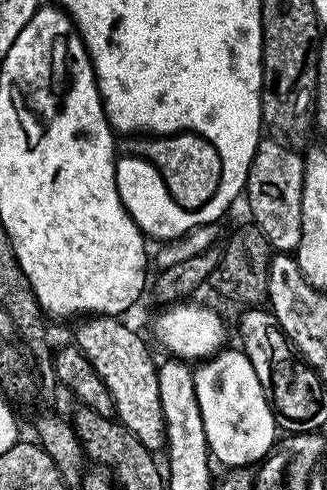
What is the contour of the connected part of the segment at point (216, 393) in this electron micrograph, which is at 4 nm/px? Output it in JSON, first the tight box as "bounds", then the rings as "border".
{"bounds":[194,348,276,468],"border":[[[223,348],[212,358],[205,359],[202,367],[194,370],[196,396],[200,404],[200,416],[204,420],[204,432],[210,445],[210,452],[215,463],[223,462],[226,468],[241,468],[253,466],[262,461],[276,445],[276,423],[274,411],[266,398],[264,388],[256,376],[256,368],[248,360],[241,349]]]}

